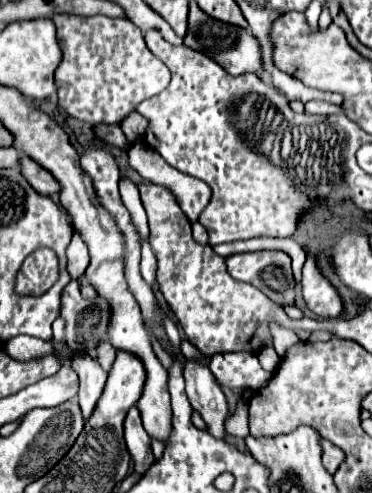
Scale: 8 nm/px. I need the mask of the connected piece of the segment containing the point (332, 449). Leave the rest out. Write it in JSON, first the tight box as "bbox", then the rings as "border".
{"bbox":[322,440,346,474],"border":[[[322,440],[322,450],[324,450],[322,452],[322,462],[324,462],[326,470],[330,474],[334,474],[336,468],[340,466],[340,462],[346,458],[346,454],[338,446],[334,446],[332,442],[328,442],[328,440]]]}

